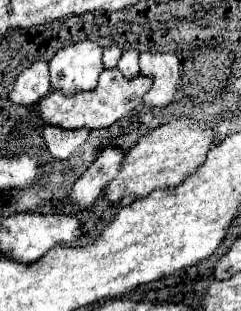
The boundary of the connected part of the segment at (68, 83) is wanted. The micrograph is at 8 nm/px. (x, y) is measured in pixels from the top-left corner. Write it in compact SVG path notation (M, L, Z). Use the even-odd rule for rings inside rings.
M90 39L62 47L50 61L52 89L64 93L88 91L96 87L102 65L102 47Z

